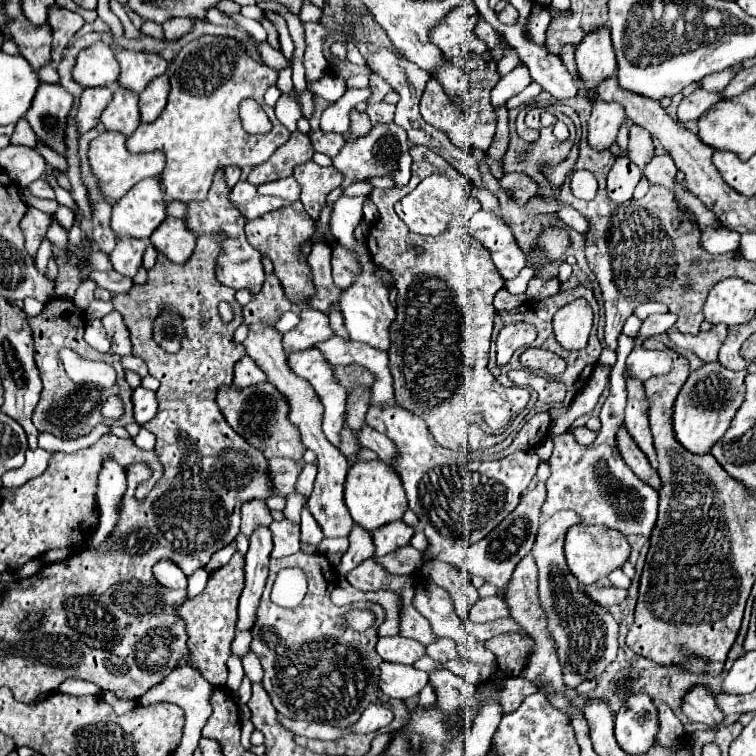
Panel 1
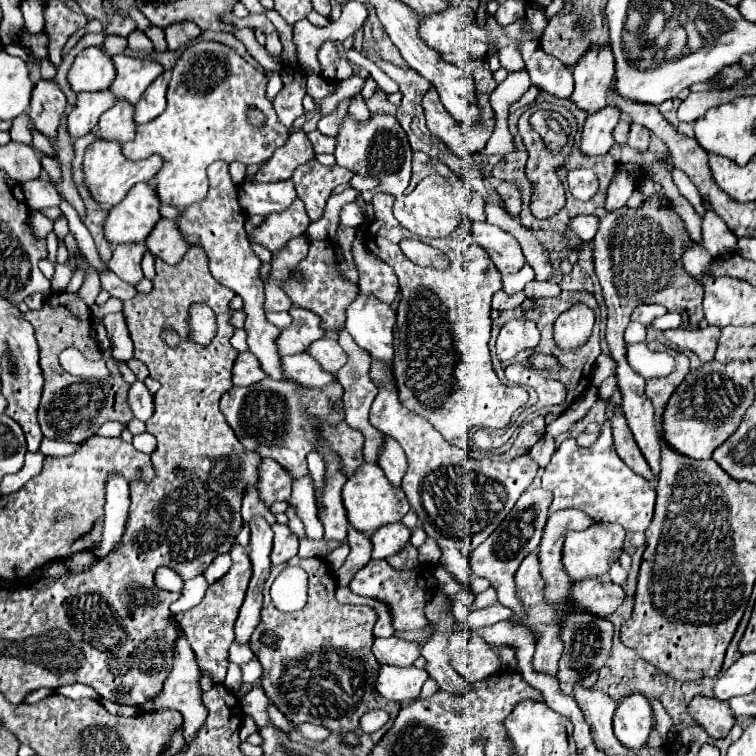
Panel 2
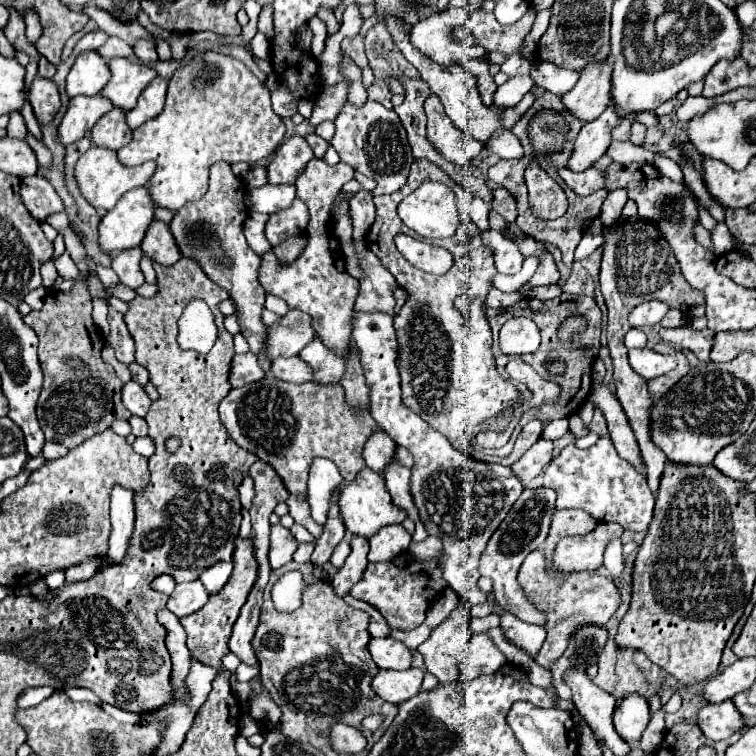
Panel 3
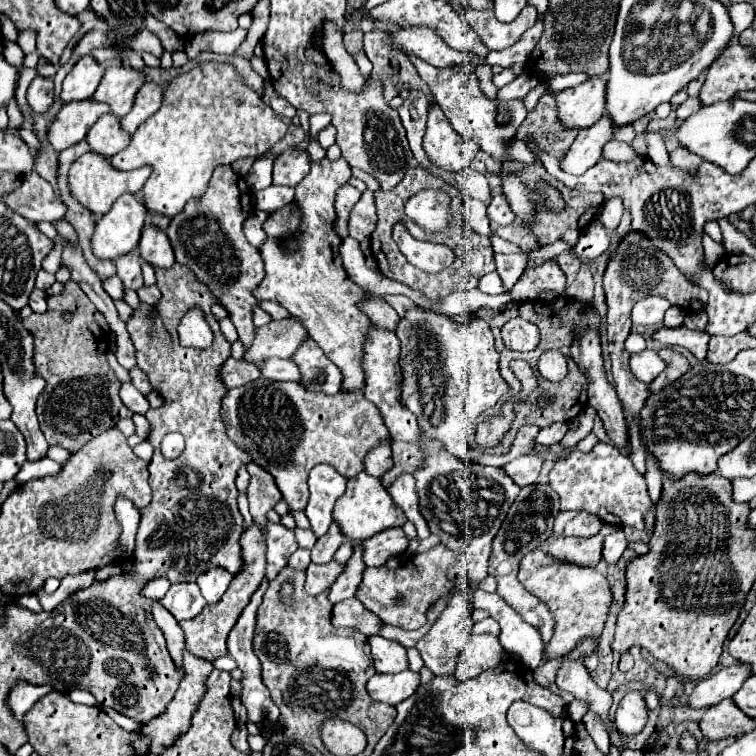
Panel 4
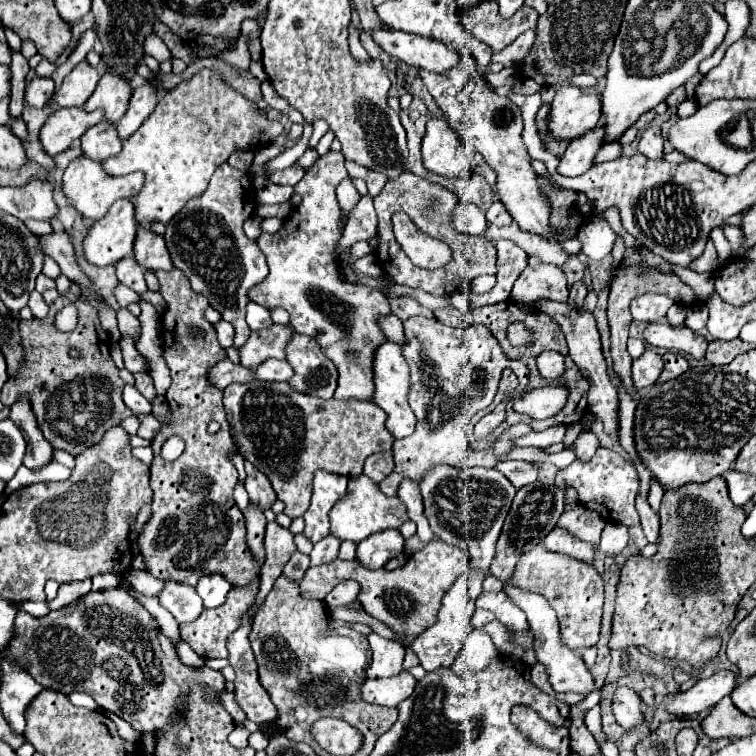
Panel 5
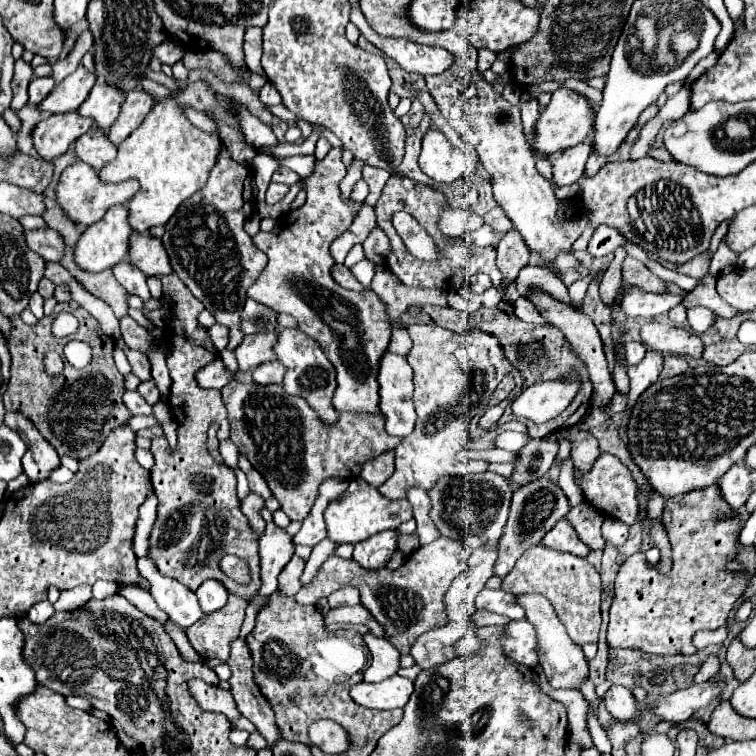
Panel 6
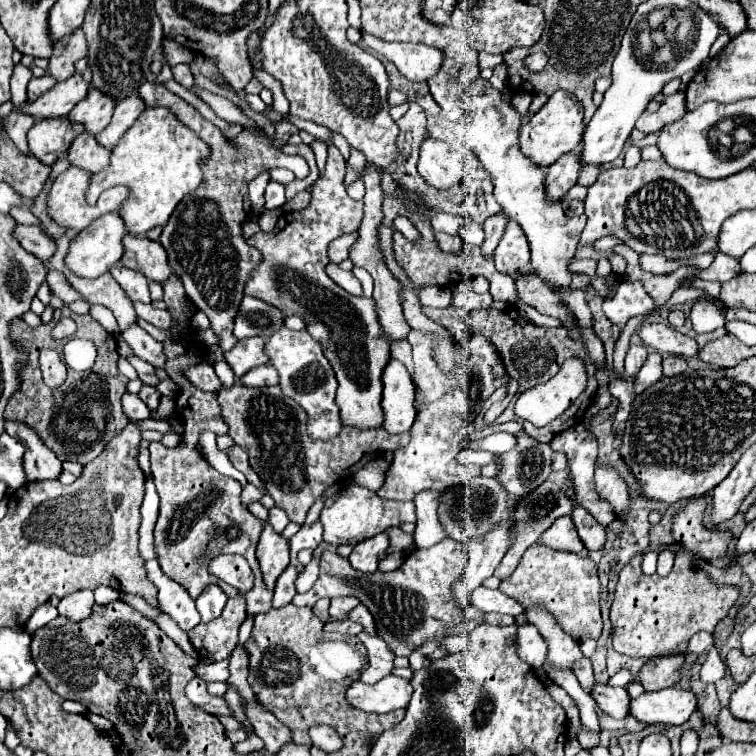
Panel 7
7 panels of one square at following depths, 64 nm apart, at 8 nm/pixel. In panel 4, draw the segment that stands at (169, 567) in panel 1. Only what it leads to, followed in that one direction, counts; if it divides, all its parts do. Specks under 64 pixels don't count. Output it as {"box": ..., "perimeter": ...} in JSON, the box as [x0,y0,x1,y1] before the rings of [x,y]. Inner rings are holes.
{"box":[142,578,170,600],"perimeter":[[[156,578],[156,580],[148,580],[148,586],[142,588],[142,596],[148,596],[152,600],[160,600],[170,588],[170,582],[166,578]]]}

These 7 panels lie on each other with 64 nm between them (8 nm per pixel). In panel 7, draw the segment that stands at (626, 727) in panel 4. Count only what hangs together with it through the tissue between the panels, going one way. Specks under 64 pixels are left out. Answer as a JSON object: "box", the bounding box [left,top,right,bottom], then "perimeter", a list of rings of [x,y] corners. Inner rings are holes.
{"box":[592,682,630,718],"perimeter":[[[594,682],[592,688],[592,698],[596,700],[598,708],[612,716],[612,718],[626,718],[628,716],[628,706],[630,706],[630,696],[626,688],[612,688],[602,682]]]}

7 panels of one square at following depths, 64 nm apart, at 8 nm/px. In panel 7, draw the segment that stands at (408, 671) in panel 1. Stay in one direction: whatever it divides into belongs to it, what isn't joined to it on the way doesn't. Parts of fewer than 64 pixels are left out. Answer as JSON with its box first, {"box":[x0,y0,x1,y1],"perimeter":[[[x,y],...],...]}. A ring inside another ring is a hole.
{"box":[346,674,412,714],"perimeter":[[[392,674],[372,686],[354,682],[346,692],[346,700],[352,702],[354,708],[374,714],[386,714],[398,708],[406,708],[410,696],[412,696],[410,682]]]}

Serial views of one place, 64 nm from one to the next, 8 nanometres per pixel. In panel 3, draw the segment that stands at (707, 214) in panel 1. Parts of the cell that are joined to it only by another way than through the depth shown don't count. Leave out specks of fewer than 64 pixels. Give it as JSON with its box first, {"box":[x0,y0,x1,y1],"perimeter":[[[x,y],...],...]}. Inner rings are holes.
{"box":[712,222,732,254],"perimeter":[[[724,222],[716,224],[716,228],[712,232],[712,242],[714,242],[714,250],[718,254],[726,254],[732,250],[732,236],[730,236],[730,230],[726,228]]]}

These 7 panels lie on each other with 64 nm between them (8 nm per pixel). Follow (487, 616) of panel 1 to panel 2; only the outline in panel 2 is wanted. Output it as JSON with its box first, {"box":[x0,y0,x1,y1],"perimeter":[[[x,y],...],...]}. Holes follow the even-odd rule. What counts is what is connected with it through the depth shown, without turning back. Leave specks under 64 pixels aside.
{"box":[472,604,512,628],"perimeter":[[[496,604],[496,606],[490,606],[486,610],[476,610],[472,614],[472,622],[474,622],[474,628],[482,628],[482,626],[492,626],[508,616],[512,616],[512,612],[500,604]]]}

